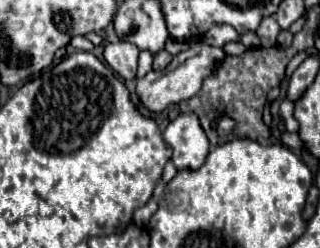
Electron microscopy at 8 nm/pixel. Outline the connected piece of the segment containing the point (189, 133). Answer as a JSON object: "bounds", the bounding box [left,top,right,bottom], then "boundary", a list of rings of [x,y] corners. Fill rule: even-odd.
{"bounds":[163,115,209,171],"boundary":[[[177,115],[165,129],[163,139],[171,149],[171,161],[177,171],[197,171],[209,155],[209,141],[197,115]]]}

